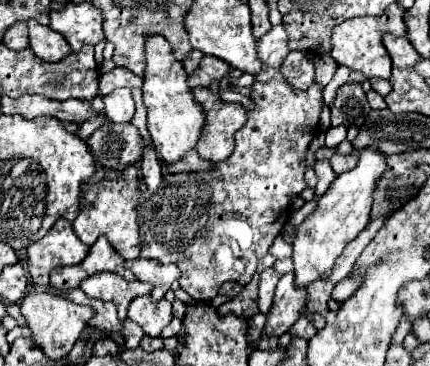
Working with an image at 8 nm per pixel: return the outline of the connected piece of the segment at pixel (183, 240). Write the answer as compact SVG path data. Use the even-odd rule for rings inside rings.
M273 26L263 40L257 42L257 58L261 60L263 68L255 76L251 86L249 98L255 102L253 110L247 110L247 122L235 134L235 148L231 156L223 162L211 164L205 172L175 172L167 174L155 192L149 192L145 182L139 180L139 236L141 236L141 258L159 260L161 264L175 264L181 270L179 284L181 288L195 300L209 302L217 296L217 290L233 280L245 286L255 270L259 260L269 252L275 236L283 230L289 218L289 204L295 194L301 194L305 184L305 152L309 142L313 140L319 124L321 112L321 88L314 82L307 92L293 90L281 76L279 68L285 56L289 54L287 48L287 32L283 26Z

